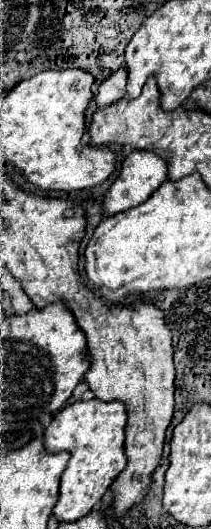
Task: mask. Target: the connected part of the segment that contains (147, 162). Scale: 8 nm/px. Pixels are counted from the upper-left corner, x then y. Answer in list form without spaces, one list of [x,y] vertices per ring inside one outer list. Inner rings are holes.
[[[133,151],[123,161],[121,175],[105,195],[105,215],[137,207],[147,201],[163,181],[167,181],[167,161],[153,151]]]

